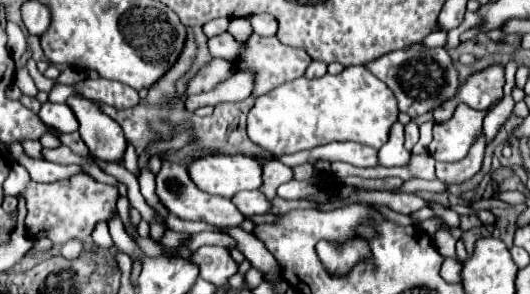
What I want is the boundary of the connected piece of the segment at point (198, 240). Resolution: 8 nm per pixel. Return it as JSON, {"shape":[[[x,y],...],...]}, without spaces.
{"shape":[[[203,231],[203,233],[193,235],[193,239],[189,239],[191,251],[197,249],[197,247],[203,247],[203,245],[221,245],[221,247],[227,247],[227,249],[235,249],[237,241],[219,233],[219,231]]]}

